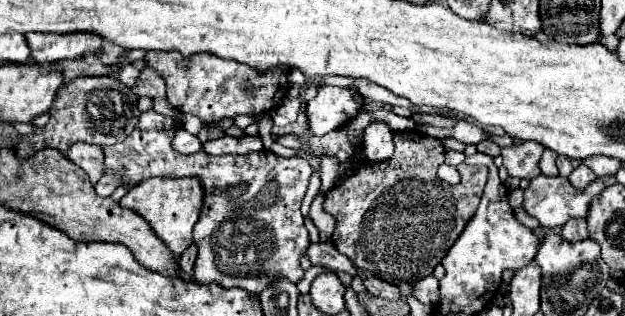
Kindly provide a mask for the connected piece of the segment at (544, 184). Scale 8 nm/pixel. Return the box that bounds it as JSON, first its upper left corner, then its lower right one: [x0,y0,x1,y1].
[524,175,604,229]

